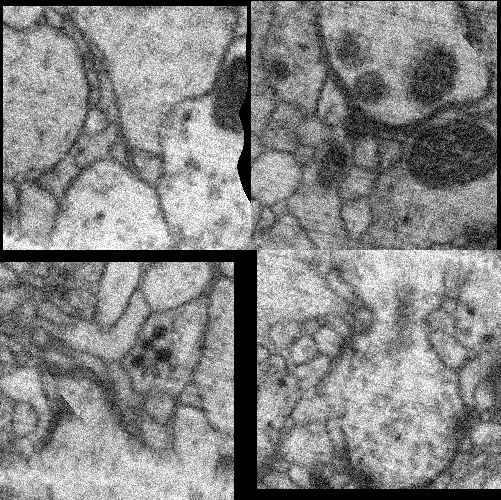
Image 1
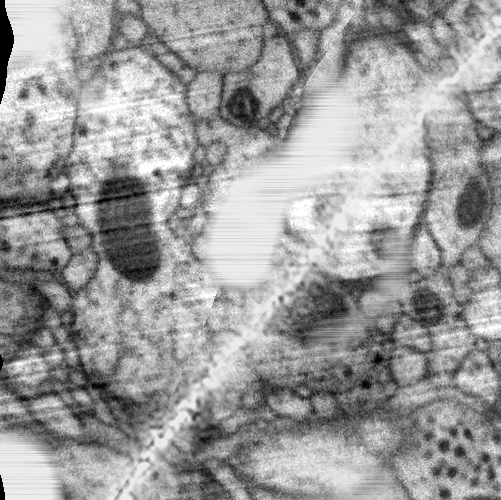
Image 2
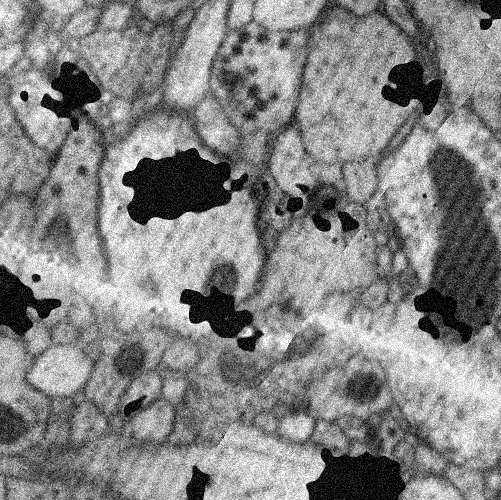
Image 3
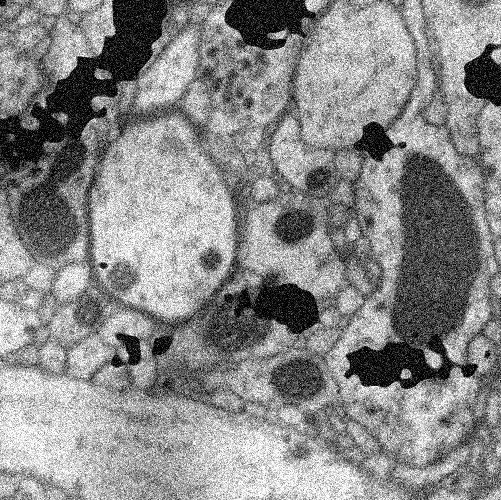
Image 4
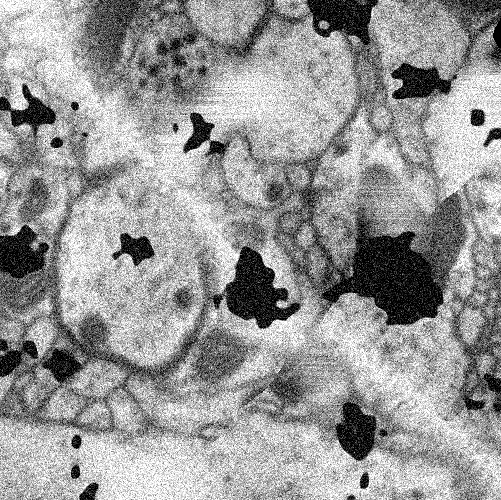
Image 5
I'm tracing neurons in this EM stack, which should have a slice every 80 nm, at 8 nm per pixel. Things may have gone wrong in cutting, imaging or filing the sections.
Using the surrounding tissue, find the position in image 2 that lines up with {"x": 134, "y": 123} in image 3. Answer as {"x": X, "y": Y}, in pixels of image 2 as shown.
{"x": 409, "y": 58}

